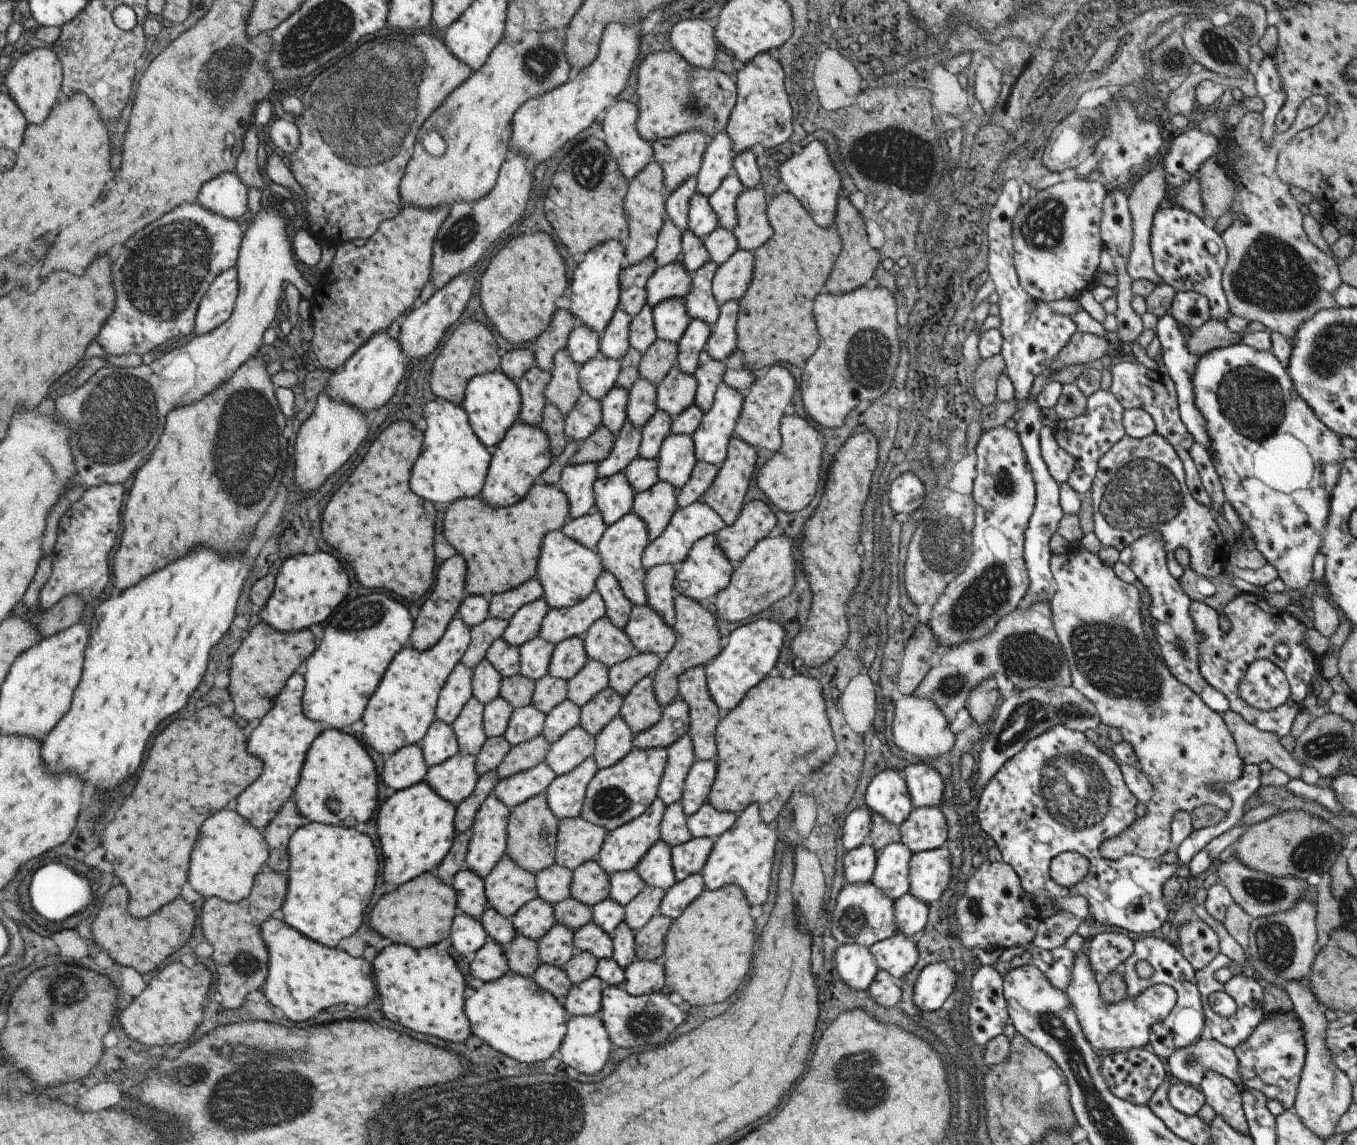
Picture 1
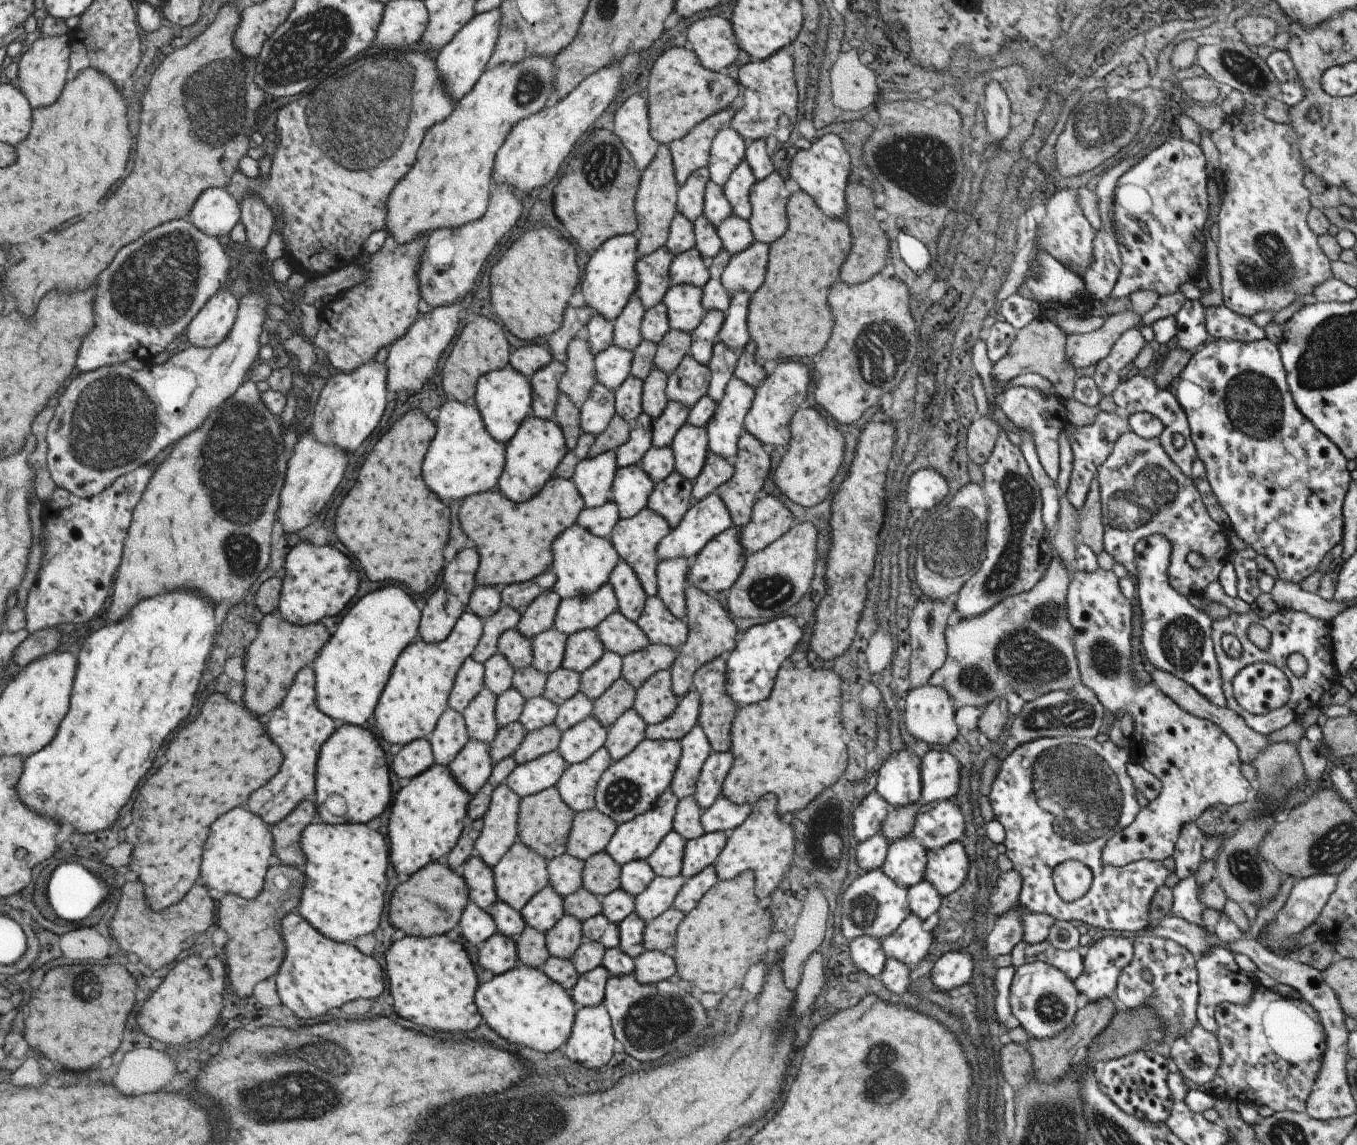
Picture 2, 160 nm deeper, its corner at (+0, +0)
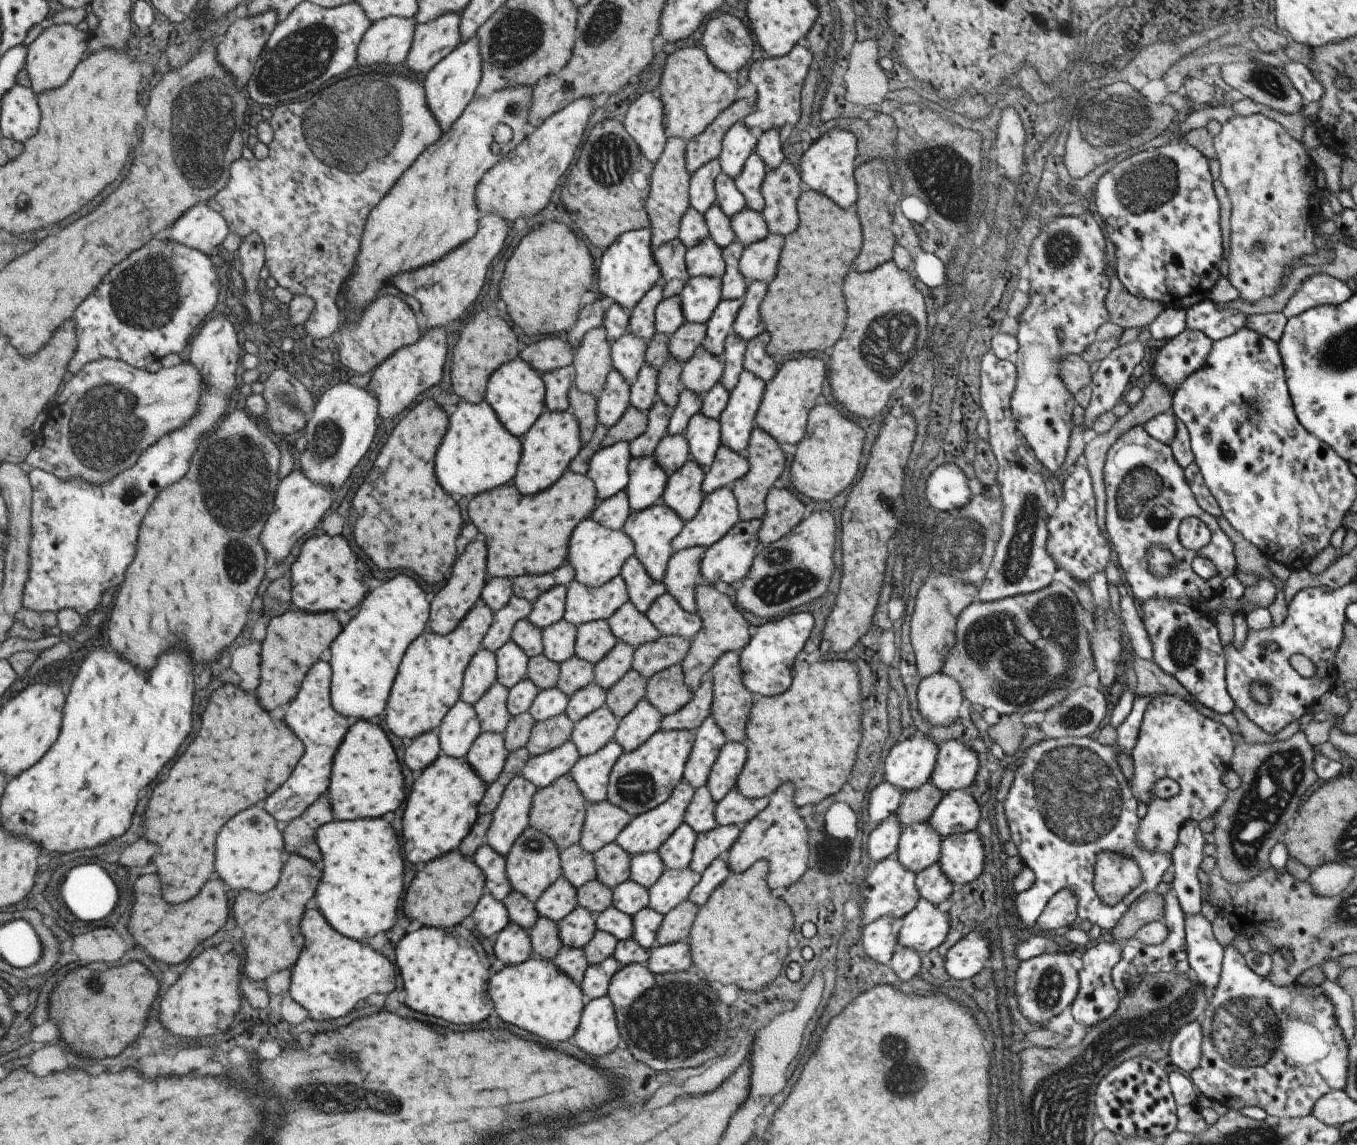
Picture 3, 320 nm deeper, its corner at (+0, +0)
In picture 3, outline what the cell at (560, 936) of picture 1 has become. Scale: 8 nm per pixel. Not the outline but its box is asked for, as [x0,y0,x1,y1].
[557,907,596,948]

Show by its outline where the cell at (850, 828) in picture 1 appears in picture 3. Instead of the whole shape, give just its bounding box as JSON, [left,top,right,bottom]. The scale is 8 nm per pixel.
[867,781,903,826]

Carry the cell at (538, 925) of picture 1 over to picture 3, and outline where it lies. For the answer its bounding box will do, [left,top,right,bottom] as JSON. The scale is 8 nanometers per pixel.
[533,876,577,923]

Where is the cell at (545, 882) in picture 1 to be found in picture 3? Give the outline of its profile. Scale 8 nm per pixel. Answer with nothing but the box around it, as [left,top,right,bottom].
[558,843,595,888]

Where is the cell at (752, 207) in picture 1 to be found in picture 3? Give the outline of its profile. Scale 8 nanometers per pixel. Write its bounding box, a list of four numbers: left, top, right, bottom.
[760,158,802,237]

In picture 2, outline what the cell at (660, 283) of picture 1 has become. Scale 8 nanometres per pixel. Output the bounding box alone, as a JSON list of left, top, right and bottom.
[668,246,710,287]

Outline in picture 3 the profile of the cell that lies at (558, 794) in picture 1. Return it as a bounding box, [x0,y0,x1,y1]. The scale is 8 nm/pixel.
[567,740,623,806]

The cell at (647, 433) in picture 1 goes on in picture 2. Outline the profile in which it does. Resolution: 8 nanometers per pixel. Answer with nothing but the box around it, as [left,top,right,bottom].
[652,400,688,447]

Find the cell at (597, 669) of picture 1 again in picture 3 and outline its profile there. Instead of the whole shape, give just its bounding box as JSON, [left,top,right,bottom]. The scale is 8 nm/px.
[593,642,634,691]

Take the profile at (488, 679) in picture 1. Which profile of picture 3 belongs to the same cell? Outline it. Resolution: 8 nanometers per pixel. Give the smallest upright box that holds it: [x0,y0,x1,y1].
[493,641,528,689]

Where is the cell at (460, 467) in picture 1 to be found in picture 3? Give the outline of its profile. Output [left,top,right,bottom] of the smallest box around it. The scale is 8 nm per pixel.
[435,399,520,496]

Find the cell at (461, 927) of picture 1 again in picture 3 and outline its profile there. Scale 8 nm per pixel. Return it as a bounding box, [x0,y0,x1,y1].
[470,893,509,938]

